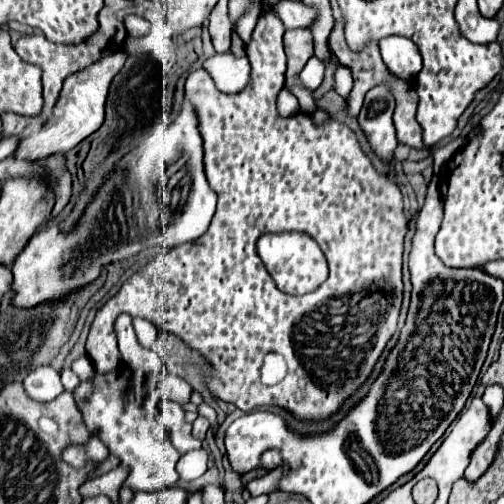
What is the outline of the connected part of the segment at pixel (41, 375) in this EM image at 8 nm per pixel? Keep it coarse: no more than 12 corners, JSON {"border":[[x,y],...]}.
{"border":[[49,365],[33,369],[23,387],[39,403],[65,391]]}

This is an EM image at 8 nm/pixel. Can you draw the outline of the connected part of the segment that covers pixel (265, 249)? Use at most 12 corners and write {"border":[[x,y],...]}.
{"border":[[269,233],[257,249],[277,289],[315,291],[325,257],[305,233]]}

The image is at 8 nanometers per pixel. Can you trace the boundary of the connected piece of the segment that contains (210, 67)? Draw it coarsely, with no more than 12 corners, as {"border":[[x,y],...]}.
{"border":[[215,53],[203,69],[223,93],[249,83],[249,61]]}

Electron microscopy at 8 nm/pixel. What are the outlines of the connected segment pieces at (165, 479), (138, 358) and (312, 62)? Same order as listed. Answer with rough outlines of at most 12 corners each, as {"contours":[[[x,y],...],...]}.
{"contours":[[[95,373],[75,401],[89,433],[129,467],[131,491],[179,479],[159,403],[121,401]],[[129,315],[117,319],[119,351],[129,369],[149,377],[165,367],[137,343]],[[313,56],[299,79],[309,91],[323,81],[324,62]]]}

